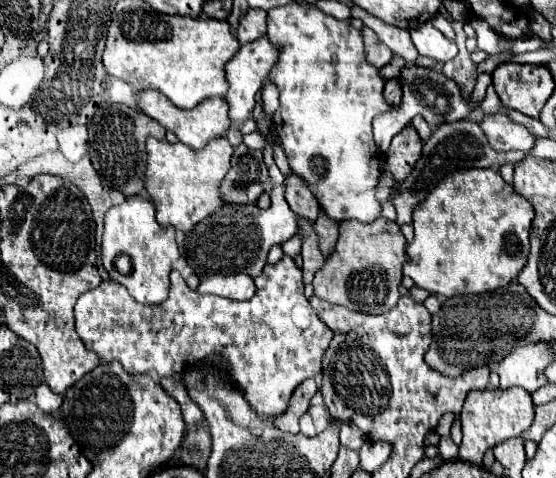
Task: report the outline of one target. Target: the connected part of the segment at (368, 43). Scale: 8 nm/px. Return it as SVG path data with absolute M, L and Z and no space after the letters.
M363 28L363 42L365 42L365 58L369 60L369 64L373 64L375 68L383 68L389 60L391 60L391 50L375 36L375 32L371 28Z

